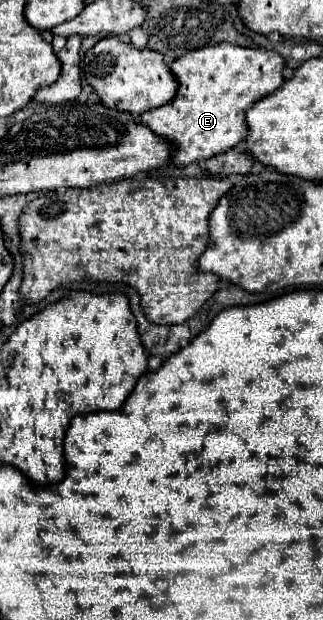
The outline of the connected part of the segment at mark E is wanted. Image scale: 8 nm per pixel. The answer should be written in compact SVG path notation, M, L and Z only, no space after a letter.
M212 44L202 50L194 50L182 58L174 60L168 68L178 82L176 96L168 104L140 114L136 120L142 120L142 124L146 124L148 128L154 128L154 132L158 132L158 136L164 136L164 140L170 140L170 144L174 144L174 148L178 148L178 152L174 152L174 164L172 164L178 168L188 166L192 162L208 160L220 152L236 148L248 132L246 120L244 120L246 110L260 98L278 90L280 84L284 82L284 78L282 78L284 60L274 50L242 48L236 44Z

